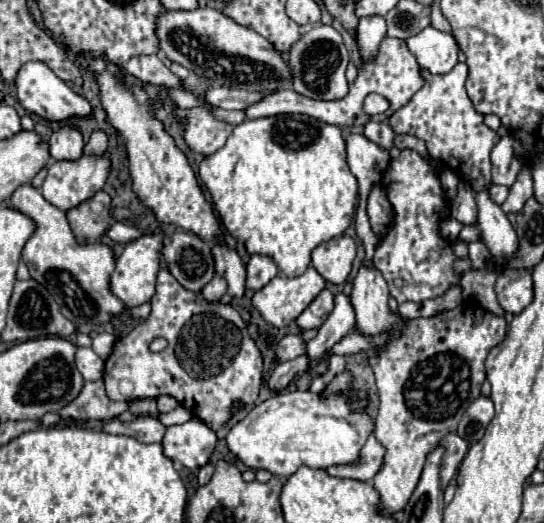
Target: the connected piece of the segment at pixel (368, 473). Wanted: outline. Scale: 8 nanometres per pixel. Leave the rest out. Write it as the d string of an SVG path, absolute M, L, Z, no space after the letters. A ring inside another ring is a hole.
M370 437L366 441L366 447L362 449L358 463L330 467L330 469L326 469L326 473L334 475L334 477L350 477L350 479L358 479L358 481L372 481L372 477L382 467L382 459L384 459L384 447L376 441L376 437Z

